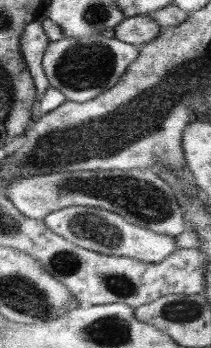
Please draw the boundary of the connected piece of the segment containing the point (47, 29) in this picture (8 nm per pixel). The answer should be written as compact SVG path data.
M49 18L42 23L38 20L31 21L23 29L20 36L20 51L36 86L36 100L32 106L32 117L29 126L36 123L43 116L44 113L40 110L40 100L50 87L48 78L42 69L42 58L45 49L50 41L61 40L63 37L61 27Z

